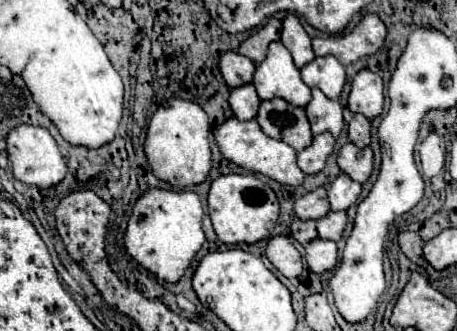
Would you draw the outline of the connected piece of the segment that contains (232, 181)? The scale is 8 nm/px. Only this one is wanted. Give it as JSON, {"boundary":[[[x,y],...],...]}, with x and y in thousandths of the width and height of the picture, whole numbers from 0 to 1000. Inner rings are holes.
{"boundary":[[[484,529],[460,559],[455,580],[455,647],[466,692],[484,734],[562,734],[589,722],[606,662],[611,662],[611,607],[597,571],[558,529]]]}

